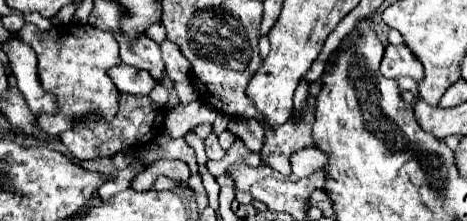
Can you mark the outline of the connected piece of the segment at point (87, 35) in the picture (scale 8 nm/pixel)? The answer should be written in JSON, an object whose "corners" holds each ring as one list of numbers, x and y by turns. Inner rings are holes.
{"corners":[[27,23,19,35,37,53,41,85,55,93,61,105,59,115,51,115,49,119,37,117,41,131,49,135,61,135,61,131,69,131,69,127,73,127,73,119,85,119,85,115,101,115,101,119,113,119,113,115,117,115,119,91,107,77,109,67,121,65,119,43,113,35,91,25,73,23,53,27,51,31,41,31,33,23]]}

